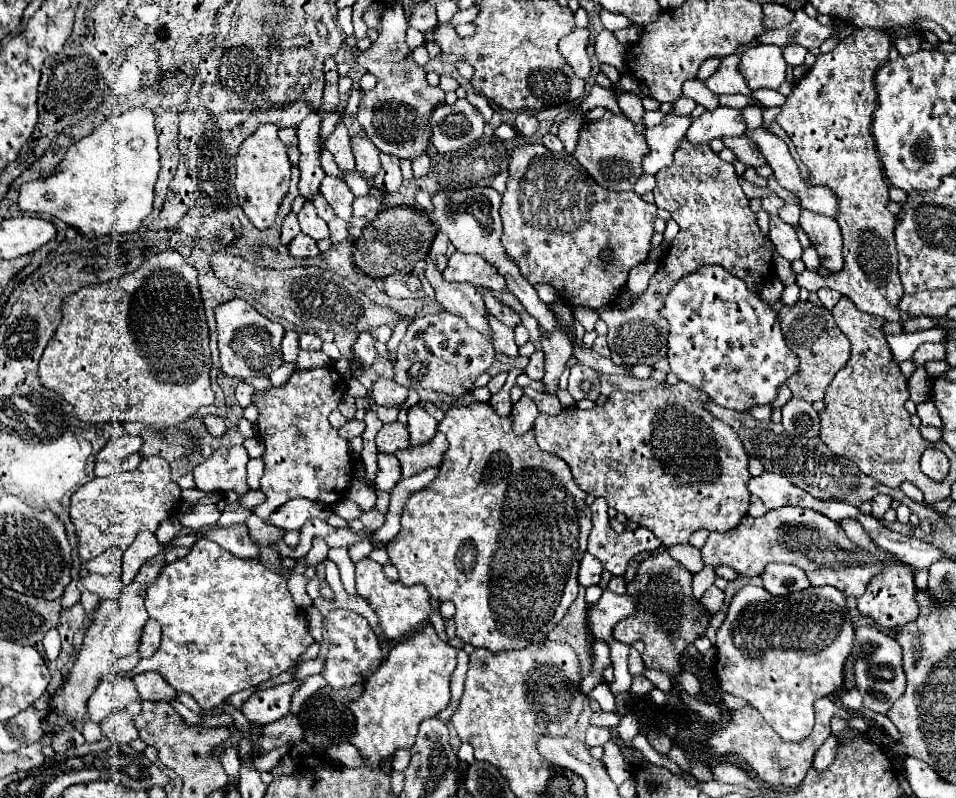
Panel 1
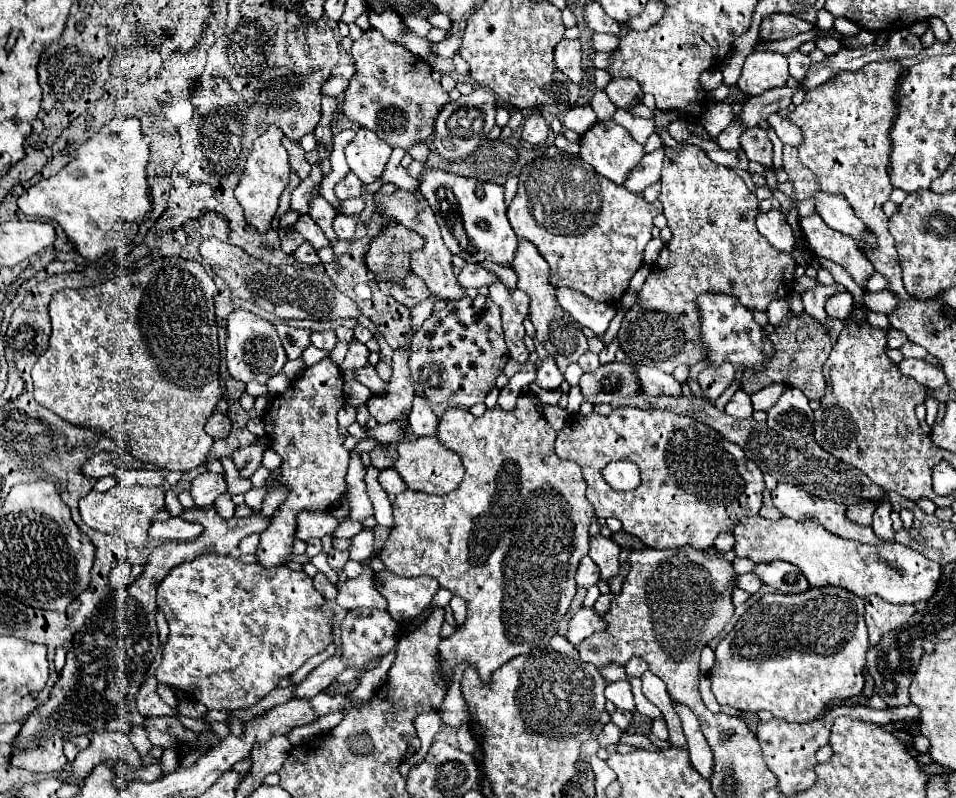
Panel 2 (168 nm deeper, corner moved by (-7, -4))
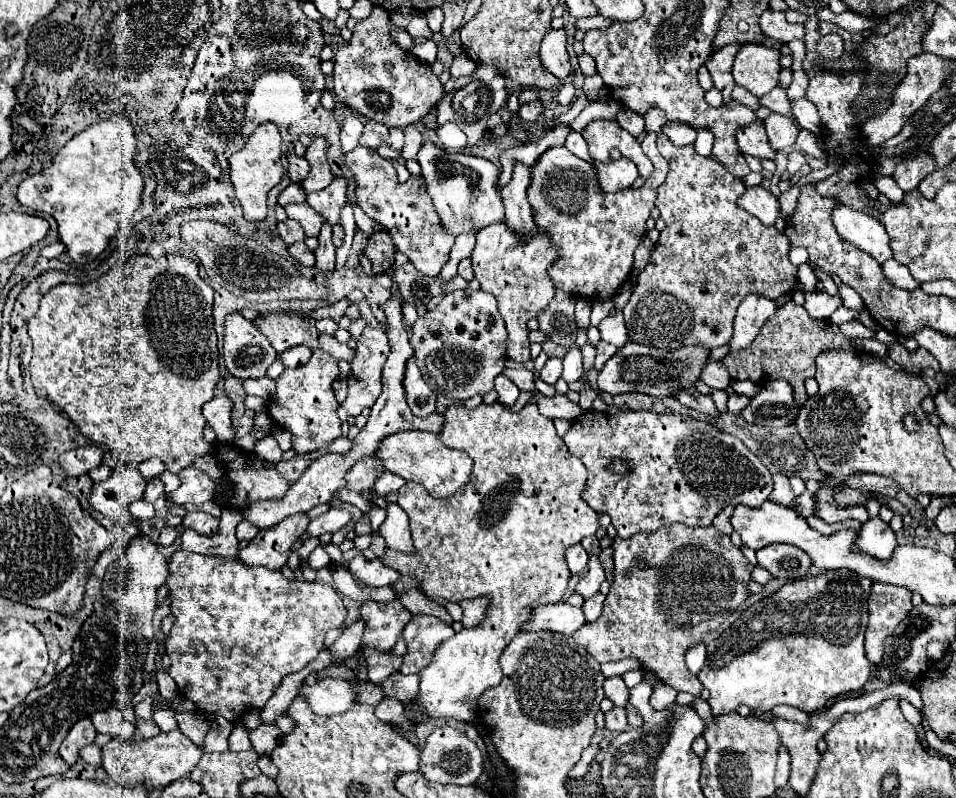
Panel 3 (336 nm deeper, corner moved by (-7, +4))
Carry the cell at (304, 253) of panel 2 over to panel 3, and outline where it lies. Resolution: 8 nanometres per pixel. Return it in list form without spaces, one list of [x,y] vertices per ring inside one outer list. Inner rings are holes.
[[[299,241],[299,243],[289,245],[289,253],[291,253],[291,257],[295,257],[301,265],[315,265],[315,255],[313,255],[313,251],[307,249],[305,241]]]

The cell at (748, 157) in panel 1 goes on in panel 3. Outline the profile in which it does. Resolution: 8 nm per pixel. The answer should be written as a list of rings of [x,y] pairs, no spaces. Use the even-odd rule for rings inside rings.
[[[753,121],[745,127],[739,127],[737,145],[745,155],[753,155],[759,159],[775,159],[775,151],[769,147],[765,125],[761,121]]]

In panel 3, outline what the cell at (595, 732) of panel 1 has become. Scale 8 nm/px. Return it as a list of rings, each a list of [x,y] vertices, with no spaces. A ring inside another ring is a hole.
[[[613,707],[611,711],[605,713],[605,729],[621,733],[627,729],[627,717],[625,717],[625,709],[623,707]]]

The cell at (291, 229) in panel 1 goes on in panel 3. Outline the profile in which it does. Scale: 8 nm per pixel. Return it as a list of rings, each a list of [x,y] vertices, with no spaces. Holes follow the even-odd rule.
[[[285,219],[285,221],[281,221],[281,223],[277,225],[277,229],[279,229],[281,239],[283,239],[287,245],[291,245],[291,243],[297,243],[297,241],[303,241],[303,239],[305,239],[303,227],[299,227],[299,223],[297,223],[297,221],[293,221],[293,219]]]

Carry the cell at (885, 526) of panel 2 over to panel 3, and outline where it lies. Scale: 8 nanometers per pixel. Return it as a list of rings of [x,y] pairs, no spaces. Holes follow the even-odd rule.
[[[873,517],[863,523],[861,531],[857,533],[855,551],[863,551],[877,559],[889,559],[893,549],[897,547],[895,533],[889,523],[885,523],[881,517]]]

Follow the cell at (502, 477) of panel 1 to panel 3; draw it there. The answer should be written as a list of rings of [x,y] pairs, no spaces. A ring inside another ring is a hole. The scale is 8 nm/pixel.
[[[481,403],[477,409],[451,405],[443,413],[443,425],[437,435],[447,447],[465,451],[473,459],[469,483],[447,499],[431,497],[419,483],[405,483],[399,489],[397,503],[409,515],[415,553],[401,553],[387,547],[381,561],[399,573],[423,577],[423,591],[437,603],[457,603],[473,597],[489,599],[485,619],[477,627],[461,629],[435,649],[431,665],[419,673],[421,685],[419,697],[415,699],[425,707],[425,715],[429,717],[449,717],[471,723],[475,719],[477,697],[501,681],[497,659],[503,649],[523,631],[523,625],[531,619],[537,605],[559,603],[563,599],[571,579],[565,551],[581,543],[583,537],[595,535],[599,521],[597,513],[581,497],[587,483],[587,467],[567,451],[563,439],[555,433],[553,421],[543,417],[535,403],[527,403],[517,413],[503,403]]]

